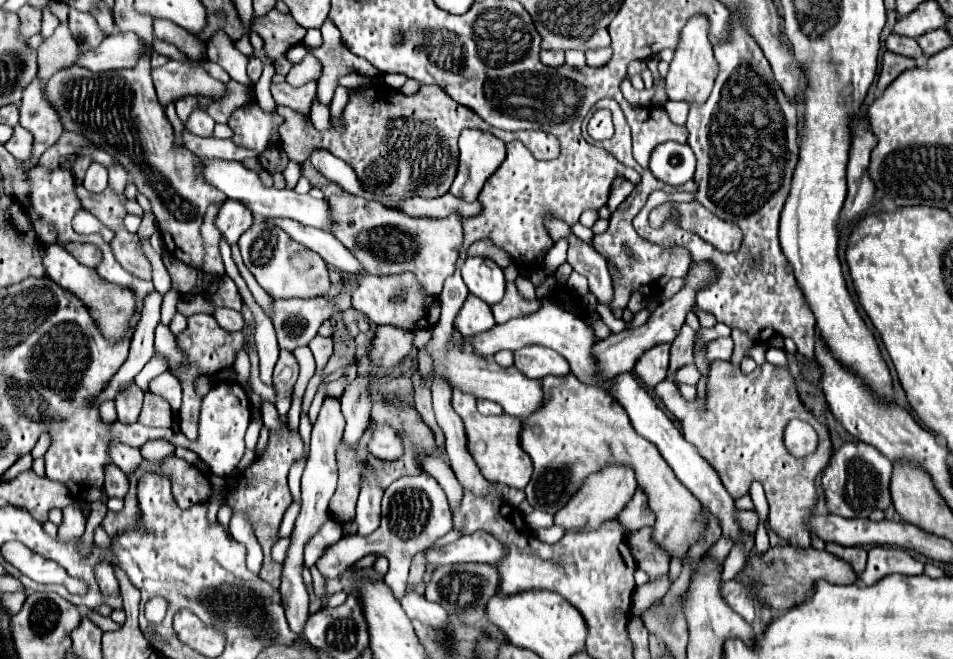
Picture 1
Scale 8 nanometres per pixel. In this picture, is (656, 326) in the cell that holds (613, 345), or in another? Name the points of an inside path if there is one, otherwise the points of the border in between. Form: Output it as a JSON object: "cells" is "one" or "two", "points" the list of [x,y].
{"cells":"one","points":[[624,345]]}

